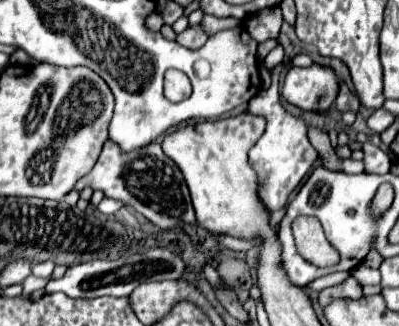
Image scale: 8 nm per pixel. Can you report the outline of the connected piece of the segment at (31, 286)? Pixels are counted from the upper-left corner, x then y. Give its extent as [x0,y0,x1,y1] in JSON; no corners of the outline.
[22,274,52,294]

